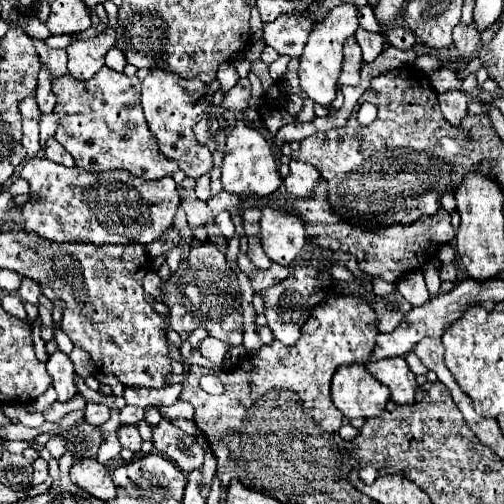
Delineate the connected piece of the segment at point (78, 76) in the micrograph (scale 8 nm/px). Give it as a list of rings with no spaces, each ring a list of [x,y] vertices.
[[[109,26],[87,42],[75,40],[69,48],[69,74],[75,80],[91,80],[105,64],[105,54],[115,46],[115,30]]]

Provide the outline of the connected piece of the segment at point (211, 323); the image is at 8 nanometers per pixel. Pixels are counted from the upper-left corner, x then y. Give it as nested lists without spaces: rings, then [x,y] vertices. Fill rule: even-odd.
[[[203,244],[191,250],[189,258],[179,264],[177,274],[173,274],[165,282],[163,302],[169,306],[169,310],[173,310],[175,306],[181,308],[179,314],[189,316],[193,320],[193,326],[203,326],[205,330],[213,332],[213,338],[219,338],[221,342],[233,346],[243,344],[243,314],[239,284],[233,270],[229,268],[229,262],[213,244]],[[173,290],[179,290],[179,294],[175,294]]]

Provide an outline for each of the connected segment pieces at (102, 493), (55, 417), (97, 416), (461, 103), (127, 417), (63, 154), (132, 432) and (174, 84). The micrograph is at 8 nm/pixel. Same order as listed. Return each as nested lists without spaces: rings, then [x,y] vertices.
[[[81,460],[75,462],[71,468],[71,480],[85,490],[87,494],[107,502],[115,498],[115,486],[111,482],[111,476],[103,464],[97,460]]]
[[[75,396],[73,400],[69,402],[55,402],[53,406],[49,406],[47,410],[43,410],[43,416],[47,422],[59,422],[67,412],[71,410],[77,410],[77,408],[85,408],[85,400],[81,396]]]
[[[87,404],[85,410],[87,410],[85,420],[91,422],[91,424],[101,426],[101,424],[105,424],[109,420],[109,408],[105,404]]]
[[[461,90],[439,94],[439,106],[445,120],[457,126],[457,122],[461,122],[461,118],[467,114],[467,94]]]
[[[125,406],[121,410],[121,422],[125,424],[139,424],[145,420],[145,408],[139,406]]]
[[[49,138],[47,140],[47,146],[45,146],[45,156],[57,164],[63,164],[63,166],[73,166],[73,158],[69,156],[69,152],[55,140],[55,138]]]
[[[125,426],[125,428],[121,428],[121,430],[119,430],[119,442],[121,442],[123,448],[127,448],[127,450],[131,450],[131,452],[135,452],[135,454],[141,452],[143,440],[141,440],[139,430],[137,430],[135,426]]]
[[[153,70],[143,80],[141,106],[145,110],[147,126],[157,140],[157,148],[165,158],[175,160],[185,176],[191,178],[199,178],[213,168],[209,148],[199,144],[193,134],[193,126],[201,120],[205,108],[211,106],[211,100],[213,94],[209,92],[209,86],[197,78],[177,78],[165,70]]]

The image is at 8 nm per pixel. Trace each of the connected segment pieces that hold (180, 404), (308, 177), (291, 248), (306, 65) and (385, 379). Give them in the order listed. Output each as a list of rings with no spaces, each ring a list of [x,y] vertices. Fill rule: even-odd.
[[[181,398],[173,406],[155,406],[155,408],[159,410],[161,416],[171,418],[171,420],[173,418],[187,418],[187,420],[193,418],[193,406],[189,402],[183,402]]]
[[[291,160],[289,169],[288,176],[283,180],[286,190],[293,196],[297,196],[297,198],[309,196],[315,182],[319,180],[319,172],[315,170],[315,166]]]
[[[271,206],[263,208],[259,224],[261,224],[261,234],[259,234],[261,246],[265,254],[271,258],[271,262],[289,266],[299,258],[299,252],[307,242],[305,224],[301,222],[301,218],[283,214]]]
[[[341,4],[333,8],[321,22],[317,22],[311,28],[309,40],[299,58],[301,62],[299,64],[299,86],[307,94],[307,98],[311,98],[313,102],[329,106],[331,100],[335,98],[335,84],[337,84],[339,70],[341,70],[343,42],[345,38],[353,36],[357,28],[359,28],[359,20],[357,20],[357,8],[353,4]]]
[[[385,358],[375,364],[365,364],[367,370],[391,390],[391,400],[397,404],[415,404],[415,374],[403,358]]]

